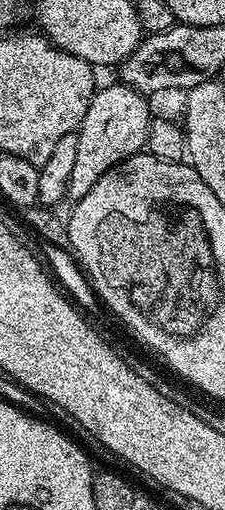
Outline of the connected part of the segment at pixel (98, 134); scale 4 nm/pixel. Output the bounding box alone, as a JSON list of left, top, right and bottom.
[67,83,151,203]

